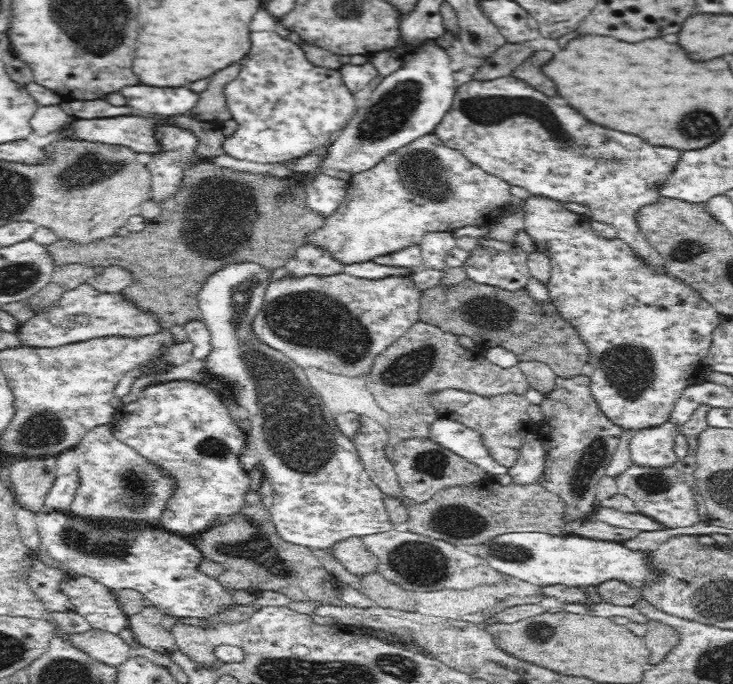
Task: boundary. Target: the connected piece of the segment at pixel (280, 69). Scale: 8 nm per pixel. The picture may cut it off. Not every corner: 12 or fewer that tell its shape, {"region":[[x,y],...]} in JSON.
{"region":[[250,34],[224,86],[227,155],[264,167],[357,112],[340,69]]}

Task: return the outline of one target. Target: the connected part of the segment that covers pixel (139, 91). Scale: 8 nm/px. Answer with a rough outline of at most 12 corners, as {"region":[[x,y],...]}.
{"region":[[124,88],[140,114],[188,114],[200,94],[188,88]]}

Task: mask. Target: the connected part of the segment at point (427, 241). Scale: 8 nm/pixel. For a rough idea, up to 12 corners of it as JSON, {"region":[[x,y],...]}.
{"region":[[430,232],[419,249],[425,266],[447,268],[454,248],[451,232]]}

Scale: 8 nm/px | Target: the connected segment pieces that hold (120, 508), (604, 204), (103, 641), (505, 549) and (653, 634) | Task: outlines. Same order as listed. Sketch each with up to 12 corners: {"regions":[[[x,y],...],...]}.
{"regions":[[[91,428],[65,514],[87,524],[161,528],[179,480]],[[523,80],[468,82],[436,130],[474,167],[639,228],[684,151],[580,120]],[[91,629],[69,640],[115,667],[137,654],[118,633]],[[504,533],[476,546],[539,587],[652,580],[642,552],[574,534]],[[650,620],[645,646],[650,666],[680,644],[674,626]]]}

